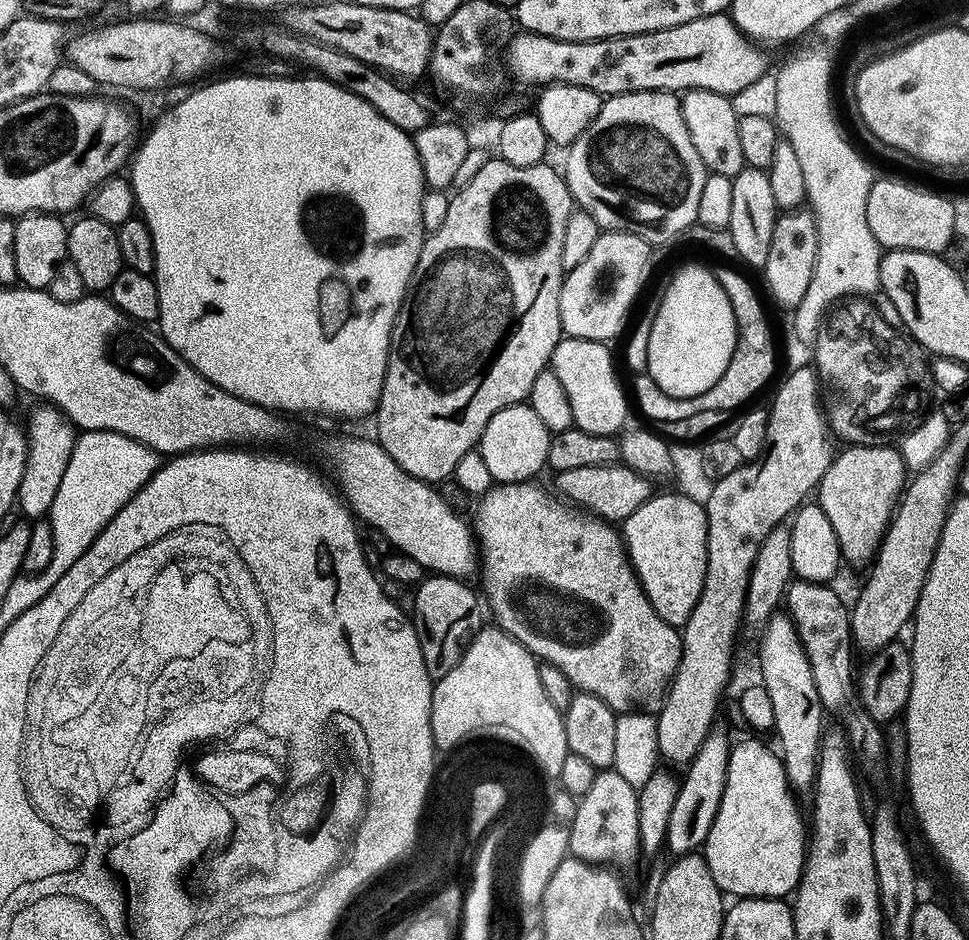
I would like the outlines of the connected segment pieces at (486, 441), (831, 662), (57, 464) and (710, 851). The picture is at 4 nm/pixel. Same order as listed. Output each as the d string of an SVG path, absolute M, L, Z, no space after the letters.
M511 404L506 406L506 410L498 410L498 414L494 414L490 422L486 422L486 430L482 434L478 450L482 454L482 462L486 462L490 469L493 481L502 484L523 484L536 478L540 471L545 471L552 438L553 433L548 431L548 427L542 423L542 418L534 414L529 404Z
M793 579L786 593L786 614L794 622L802 650L810 662L810 674L814 674L814 686L818 686L818 698L825 713L844 712L851 706L858 688L852 685L852 622L850 608L828 584L815 584L809 580Z
M44 402L28 416L26 435L28 438L28 458L26 470L22 474L22 482L16 491L16 504L29 521L35 522L47 517L54 506L54 498L58 498L58 486L62 486L62 474L66 474L66 466L70 462L70 454L76 445L77 429L71 420L59 408Z
M760 740L731 745L725 792L702 847L714 882L732 898L787 897L795 893L804 872L806 820L800 817L783 759L772 752Z

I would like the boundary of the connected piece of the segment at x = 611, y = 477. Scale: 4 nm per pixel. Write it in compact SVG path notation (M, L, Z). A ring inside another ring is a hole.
M620 462L602 466L578 466L578 470L555 473L554 479L555 491L567 503L609 522L622 522L630 518L638 506L654 495L653 481L649 477L638 474L633 468L625 468Z

